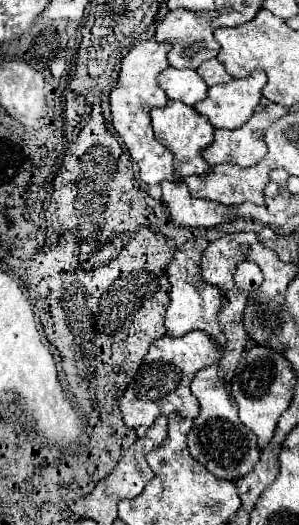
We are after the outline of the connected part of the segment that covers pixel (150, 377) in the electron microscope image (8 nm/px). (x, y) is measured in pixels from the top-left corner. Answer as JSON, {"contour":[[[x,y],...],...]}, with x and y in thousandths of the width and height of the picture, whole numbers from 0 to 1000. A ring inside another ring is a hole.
{"contour":[[[629,632],[602,644],[528,644],[515,655],[502,655],[495,674],[482,678],[482,690],[468,705],[455,709],[448,724],[435,735],[415,743],[395,773],[415,796],[415,808],[428,815],[462,815],[462,811],[508,811],[515,796],[528,789],[569,792],[569,789],[602,789],[609,796],[656,800],[669,785],[669,770],[656,754],[635,747],[635,728],[649,712],[676,701],[696,701],[722,693],[742,678],[742,667],[696,644],[682,632]]]}

